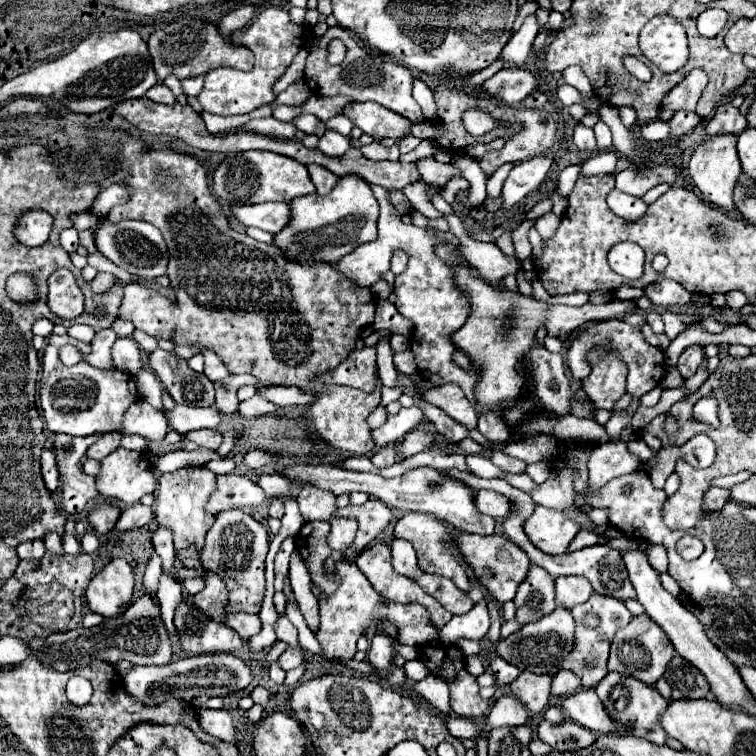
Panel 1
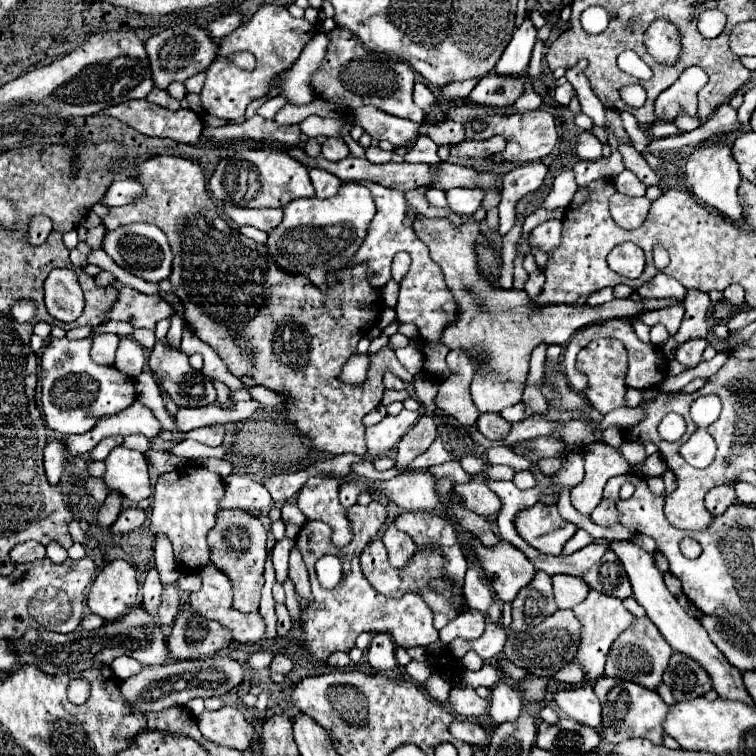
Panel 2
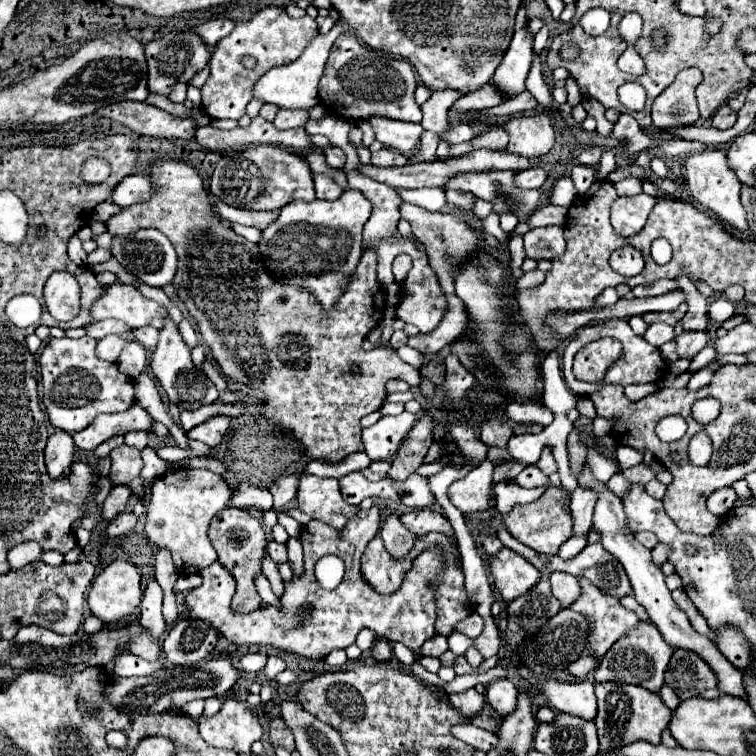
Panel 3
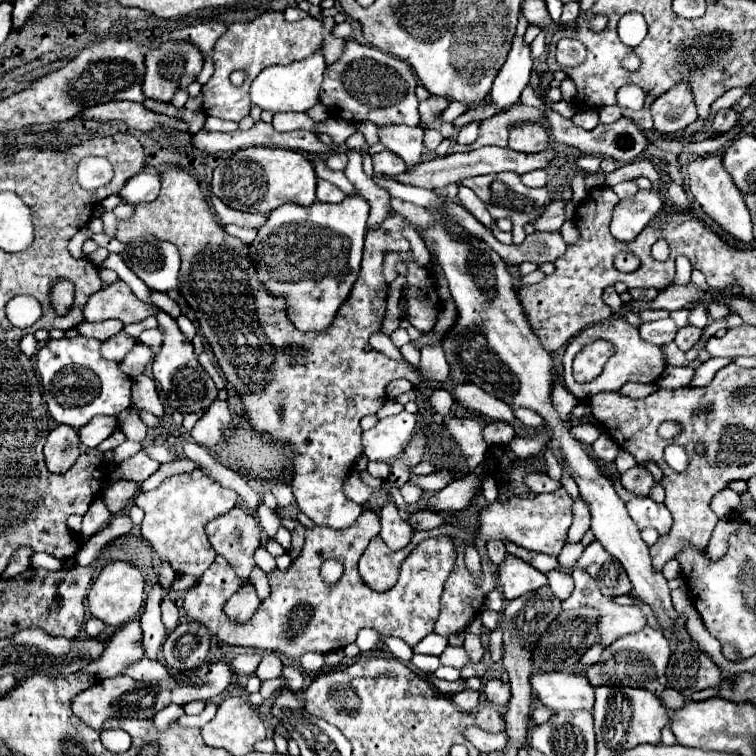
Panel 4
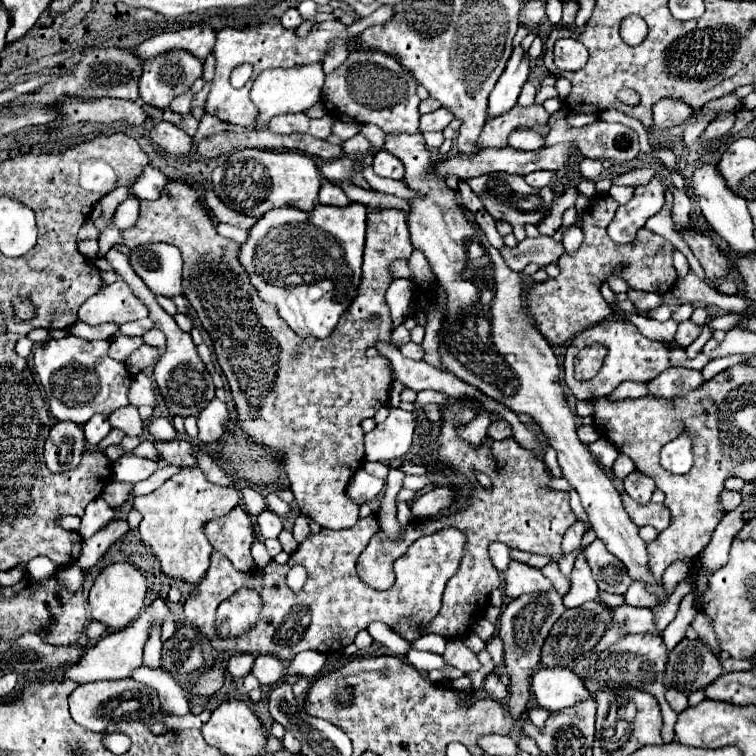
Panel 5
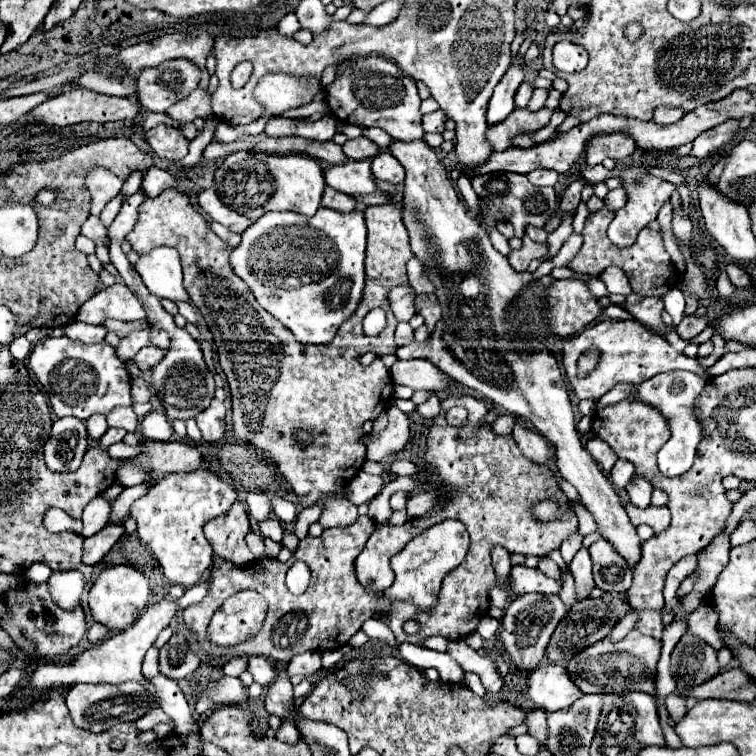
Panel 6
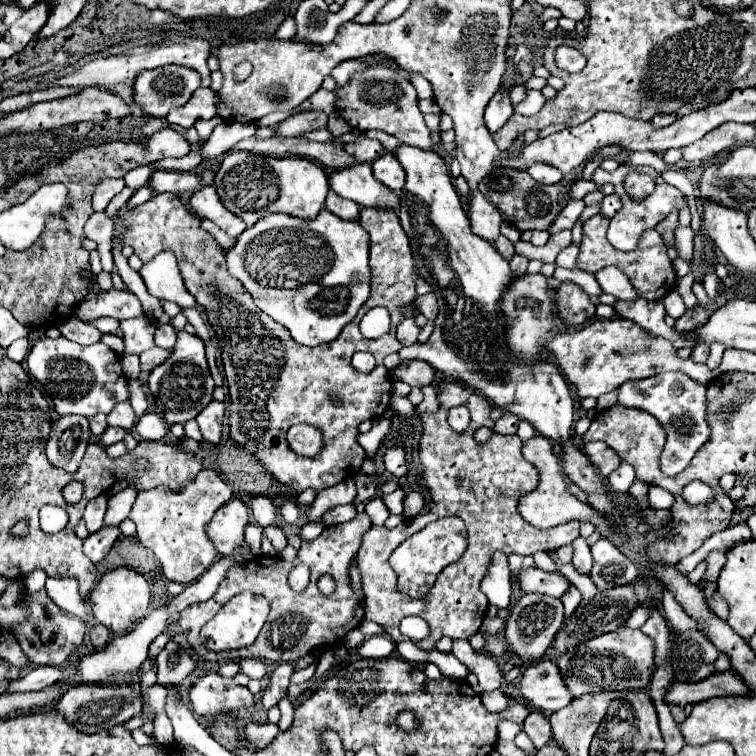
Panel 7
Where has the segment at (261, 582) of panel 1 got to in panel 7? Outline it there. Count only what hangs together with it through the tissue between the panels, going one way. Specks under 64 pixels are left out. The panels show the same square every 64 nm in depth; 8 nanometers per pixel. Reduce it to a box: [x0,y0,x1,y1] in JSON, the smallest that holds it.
[200,498,268,652]

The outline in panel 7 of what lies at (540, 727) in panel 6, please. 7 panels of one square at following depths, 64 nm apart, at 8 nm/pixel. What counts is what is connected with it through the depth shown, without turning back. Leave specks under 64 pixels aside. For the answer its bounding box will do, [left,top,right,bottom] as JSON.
[524,710,552,750]

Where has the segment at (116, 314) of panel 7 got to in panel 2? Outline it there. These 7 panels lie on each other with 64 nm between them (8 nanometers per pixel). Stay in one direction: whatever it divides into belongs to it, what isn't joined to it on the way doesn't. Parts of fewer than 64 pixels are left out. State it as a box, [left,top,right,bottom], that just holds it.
[106,286,175,328]

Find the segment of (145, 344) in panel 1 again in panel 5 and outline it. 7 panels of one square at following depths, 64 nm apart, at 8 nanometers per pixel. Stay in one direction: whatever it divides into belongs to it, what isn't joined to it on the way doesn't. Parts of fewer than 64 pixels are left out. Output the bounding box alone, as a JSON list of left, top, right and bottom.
[144,328,166,350]

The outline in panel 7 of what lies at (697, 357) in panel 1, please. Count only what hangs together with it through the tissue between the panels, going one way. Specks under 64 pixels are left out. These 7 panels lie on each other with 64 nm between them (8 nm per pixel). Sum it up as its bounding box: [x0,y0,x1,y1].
[674,304,708,332]

